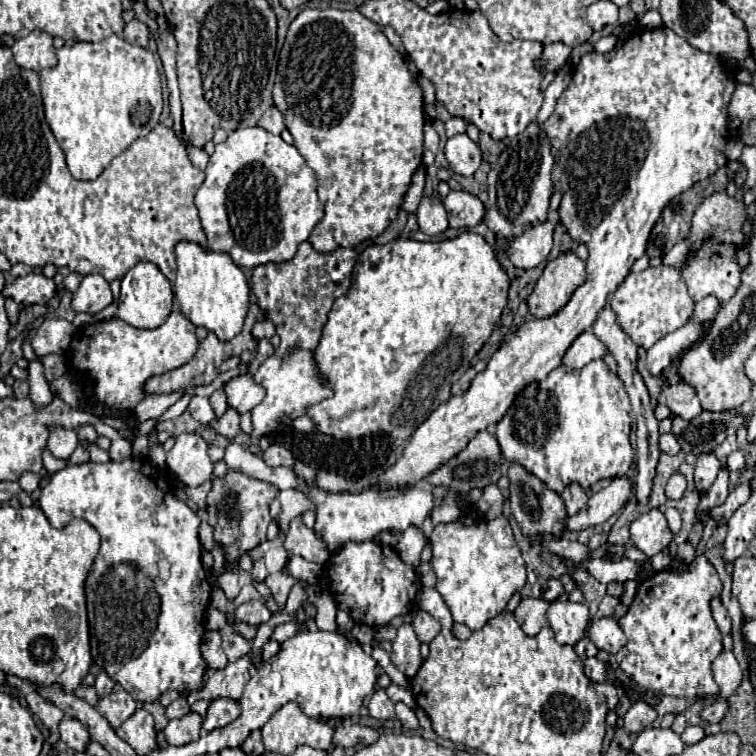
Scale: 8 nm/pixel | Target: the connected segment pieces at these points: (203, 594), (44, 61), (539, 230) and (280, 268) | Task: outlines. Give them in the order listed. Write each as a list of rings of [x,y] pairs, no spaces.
[[[129,457],[127,461],[121,463],[83,463],[83,465],[67,465],[61,471],[57,471],[49,485],[41,491],[41,499],[39,505],[45,513],[45,517],[49,519],[49,523],[57,529],[63,529],[71,519],[85,519],[89,525],[93,525],[101,537],[101,549],[99,555],[87,575],[87,587],[85,587],[85,597],[87,597],[87,613],[89,613],[89,627],[91,633],[97,639],[97,645],[91,645],[91,657],[93,661],[115,681],[119,683],[139,705],[143,703],[153,703],[157,701],[165,691],[175,689],[179,693],[189,693],[189,691],[197,691],[203,685],[203,677],[205,677],[205,659],[201,657],[201,637],[203,637],[203,615],[205,609],[209,605],[209,597],[211,597],[211,583],[207,579],[207,573],[201,565],[201,543],[199,543],[199,523],[201,519],[179,499],[175,499],[171,487],[167,485],[165,479],[161,479],[157,475],[157,469],[151,463],[145,463],[145,459],[133,459]]]
[[[31,31],[27,37],[17,39],[13,43],[11,51],[13,51],[15,63],[23,69],[41,71],[41,69],[53,67],[57,63],[53,37],[43,31]]]
[[[551,221],[527,229],[521,237],[511,241],[507,251],[509,261],[517,269],[533,269],[541,265],[553,247],[553,231],[555,225]]]
[[[309,241],[299,245],[295,257],[287,263],[265,263],[253,269],[251,289],[259,299],[259,307],[265,311],[267,319],[275,323],[281,345],[275,349],[279,359],[291,355],[297,347],[315,349],[321,339],[321,329],[327,321],[327,313],[339,295],[345,295],[351,287],[351,271],[357,261],[355,249],[337,247],[331,253],[319,253]]]

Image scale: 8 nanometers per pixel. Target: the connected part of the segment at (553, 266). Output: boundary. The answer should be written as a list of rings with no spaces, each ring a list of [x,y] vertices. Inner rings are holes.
[[[573,251],[561,253],[557,259],[545,265],[533,291],[529,293],[529,313],[539,319],[555,315],[583,281],[585,263]]]

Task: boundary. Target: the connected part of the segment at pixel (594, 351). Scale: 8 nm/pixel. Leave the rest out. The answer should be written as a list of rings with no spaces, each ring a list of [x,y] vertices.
[[[585,331],[577,337],[577,343],[573,343],[567,349],[563,357],[563,365],[571,369],[583,369],[587,363],[595,359],[603,359],[605,355],[607,355],[607,347],[591,331]]]

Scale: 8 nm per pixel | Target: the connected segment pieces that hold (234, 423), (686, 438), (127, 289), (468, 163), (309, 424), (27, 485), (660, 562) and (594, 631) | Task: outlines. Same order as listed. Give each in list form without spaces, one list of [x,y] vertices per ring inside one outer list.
[[[227,407],[227,411],[223,413],[223,417],[217,419],[217,421],[213,421],[211,425],[213,425],[213,429],[219,435],[223,435],[227,439],[233,439],[241,431],[239,429],[239,413],[233,407]]]
[[[703,411],[699,417],[687,423],[681,417],[673,417],[671,433],[677,437],[683,451],[693,451],[695,455],[701,455],[701,453],[713,453],[715,447],[727,435],[733,435],[743,421],[747,419],[729,413]]]
[[[137,263],[123,279],[121,279],[121,297],[119,297],[119,311],[117,317],[127,321],[137,329],[155,329],[171,313],[173,303],[173,289],[169,279],[155,267],[155,263]]]
[[[455,135],[445,143],[445,159],[453,173],[469,177],[481,165],[481,149],[467,135]]]
[[[301,415],[299,419],[293,419],[291,425],[293,425],[295,433],[311,433],[311,431],[315,431],[315,425],[307,415]]]
[[[23,473],[21,479],[19,479],[19,485],[21,485],[23,491],[33,493],[33,491],[39,487],[39,479],[41,479],[41,477],[35,475],[35,473]]]
[[[667,549],[667,551],[661,551],[659,555],[653,555],[653,557],[651,557],[651,567],[653,567],[653,571],[663,571],[663,569],[669,567],[669,563],[671,563],[669,549]]]
[[[611,617],[593,619],[589,629],[589,639],[597,649],[603,649],[607,653],[617,653],[627,643],[625,633],[617,625],[617,621]]]

